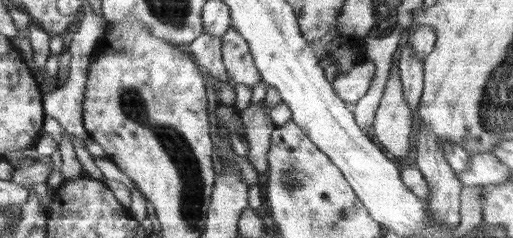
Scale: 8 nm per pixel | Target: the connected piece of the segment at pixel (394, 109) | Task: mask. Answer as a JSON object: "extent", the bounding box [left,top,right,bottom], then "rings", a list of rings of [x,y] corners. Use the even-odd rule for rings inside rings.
{"extent":[373,54,410,157],"rings":[[[392,54],[392,69],[389,70],[379,105],[377,106],[373,127],[373,141],[382,151],[392,153],[394,157],[408,155],[410,141],[410,111],[406,107],[400,77],[398,77],[398,55]]]}

